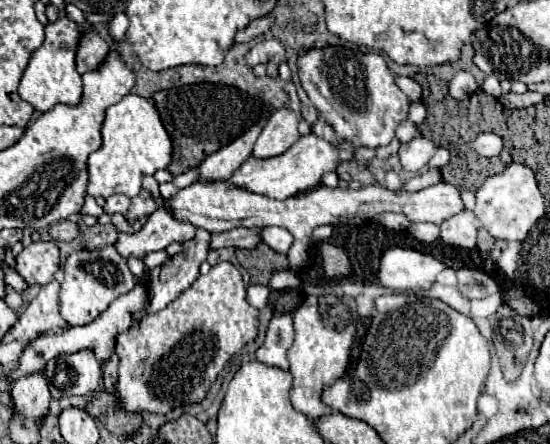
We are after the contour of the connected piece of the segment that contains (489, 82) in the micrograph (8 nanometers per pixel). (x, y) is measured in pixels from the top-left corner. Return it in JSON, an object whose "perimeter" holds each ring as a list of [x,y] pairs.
{"perimeter":[[[488,75],[486,81],[482,83],[482,89],[492,95],[492,97],[500,97],[502,95],[502,89],[500,89],[500,83],[498,83],[498,77],[496,75]]]}

